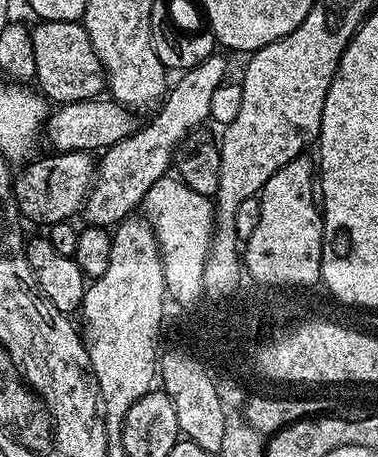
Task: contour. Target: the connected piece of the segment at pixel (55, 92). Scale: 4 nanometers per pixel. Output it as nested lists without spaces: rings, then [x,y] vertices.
[[[36,21],[31,26],[31,39],[35,61],[34,81],[52,103],[85,102],[104,93],[103,65],[93,52],[86,28],[79,22]]]

